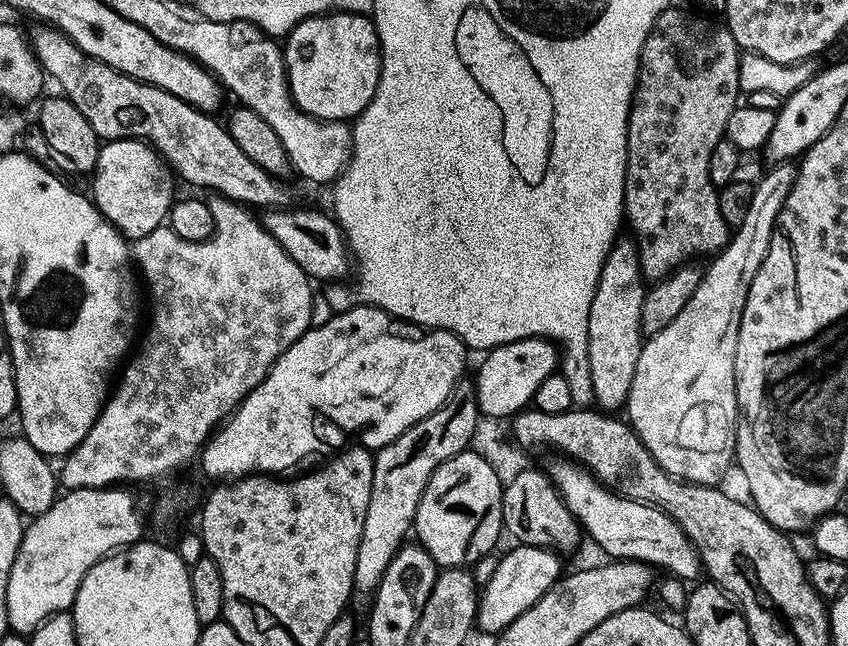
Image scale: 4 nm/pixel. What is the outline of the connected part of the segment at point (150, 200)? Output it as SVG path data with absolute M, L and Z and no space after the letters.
M110 140L101 143L92 178L92 203L129 241L142 239L167 221L168 212L174 203L174 176L151 144L142 140Z

